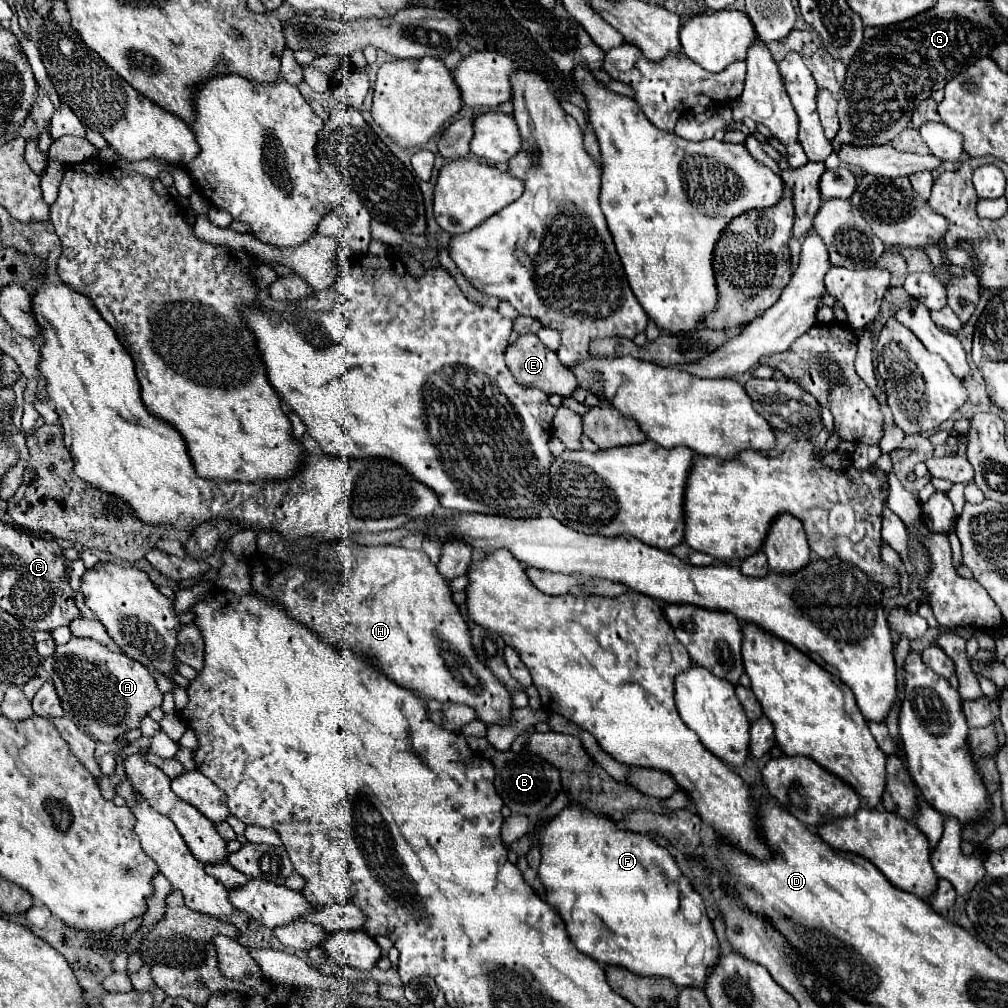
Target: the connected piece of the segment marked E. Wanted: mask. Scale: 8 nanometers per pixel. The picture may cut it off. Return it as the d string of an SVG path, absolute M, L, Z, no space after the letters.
M534 334L520 336L514 344L510 344L504 352L504 362L512 372L512 376L516 378L516 382L524 388L540 388L546 394L562 394L562 396L570 396L576 390L576 378L572 376L572 372L564 368L556 352L550 352Z

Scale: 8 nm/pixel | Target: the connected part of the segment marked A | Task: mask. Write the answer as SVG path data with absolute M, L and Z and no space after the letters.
M70 638L70 642L56 646L56 652L48 656L42 662L42 666L50 674L56 686L66 716L74 718L78 726L82 726L94 740L100 742L114 742L118 736L126 734L128 730L138 728L142 716L146 716L148 710L162 704L162 692L156 688L156 680L152 678L146 666L124 656L122 652L110 652L106 646L90 638Z

